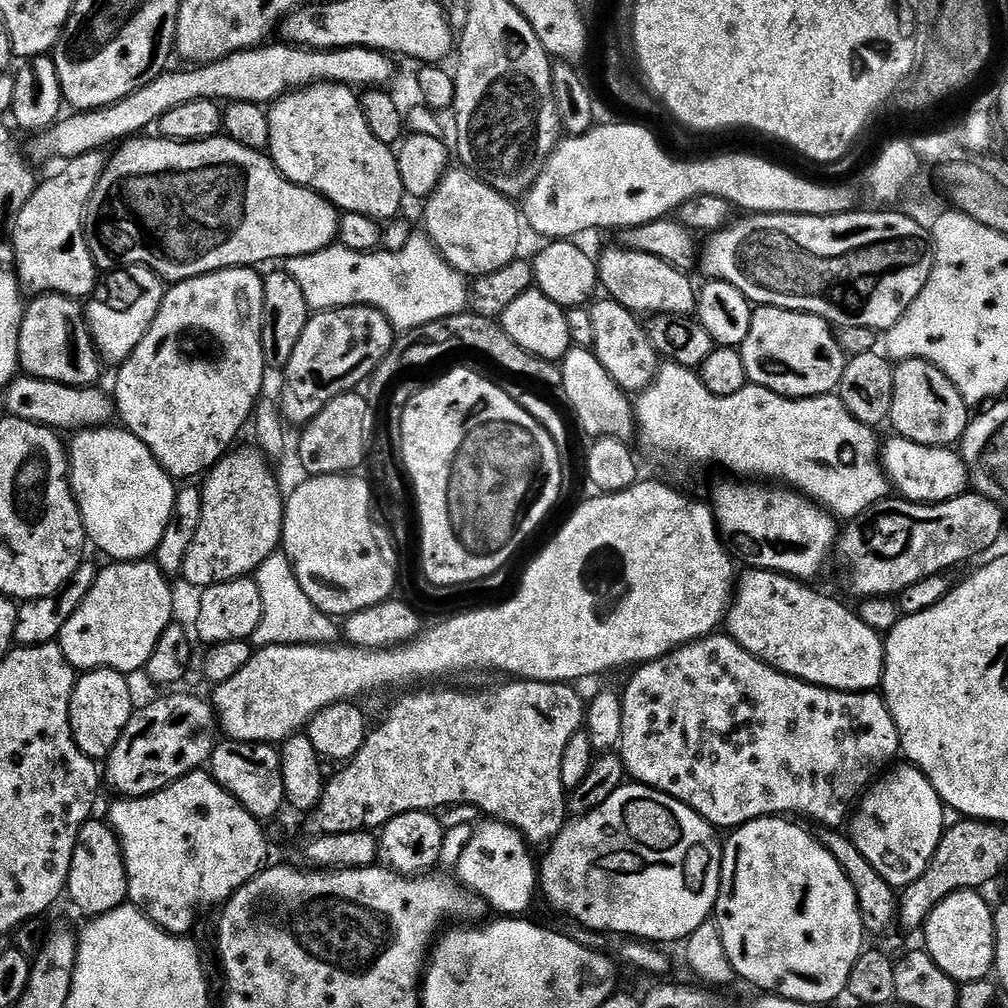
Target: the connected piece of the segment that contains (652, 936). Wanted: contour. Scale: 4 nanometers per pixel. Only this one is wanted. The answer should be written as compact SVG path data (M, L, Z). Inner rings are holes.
M624 782L620 788L614 790L606 802L602 802L600 808L584 816L569 819L564 829L554 837L551 844L547 845L545 852L548 853L545 854L544 861L540 860L538 864L539 891L554 907L561 908L568 915L569 921L576 921L595 932L609 934L621 932L624 938L635 938L641 942L659 942L661 945L668 944L671 940L684 942L687 941L690 934L694 934L694 930L698 930L698 926L709 923L716 910L716 899L720 889L720 871L724 861L722 840L716 836L719 836L717 829L705 822L693 808L686 806L681 800L676 800L657 788L648 788L645 784Z

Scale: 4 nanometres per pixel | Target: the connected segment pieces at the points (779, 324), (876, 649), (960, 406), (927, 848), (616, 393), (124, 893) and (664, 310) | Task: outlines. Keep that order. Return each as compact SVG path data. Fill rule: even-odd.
M760 306L752 313L750 334L738 351L751 383L785 398L827 396L839 389L846 363L835 334L833 325L817 316Z
M748 570L739 577L731 604L728 605L726 632L754 658L788 676L839 692L870 692L884 683L884 636L862 622L859 611L847 608L832 596L808 588L807 583L783 572Z
M901 360L893 367L892 377L894 398L890 424L896 427L895 435L931 448L952 446L962 440L970 419L970 408L964 403L962 394L958 394L954 382L950 382L938 366L925 360Z
M893 767L885 771L865 791L850 820L850 825L852 824L850 835L854 846L862 850L862 858L866 858L866 862L870 862L870 866L874 866L874 870L878 870L878 874L882 874L882 878L886 878L886 882L890 882L897 890L903 890L909 884L913 884L928 869L928 863L936 855L936 848L946 831L946 823L944 824L946 805L934 790L932 783L916 768L903 767Z
M579 346L569 348L563 358L560 373L562 393L568 399L569 406L576 411L576 420L589 438L612 437L625 442L633 439L634 408L629 393L619 388L610 374L606 374L595 351Z
M89 820L78 834L66 889L67 899L72 899L73 906L78 911L85 912L85 917L88 918L110 914L110 910L125 907L128 900L128 871L124 865L124 851L120 845L120 838L111 824L100 820Z
M615 246L598 256L596 275L601 289L609 297L617 300L626 310L636 313L637 317L653 316L691 317L696 311L697 285L692 285L692 276L679 272L674 266L654 258L654 254L635 252L632 248Z

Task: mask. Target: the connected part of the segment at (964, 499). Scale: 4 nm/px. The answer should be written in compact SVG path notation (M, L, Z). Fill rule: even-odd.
M965 494L956 496L941 504L914 504L903 498L885 498L873 508L867 508L862 514L851 517L843 525L834 549L835 559L840 559L844 572L848 575L848 584L856 598L873 596L895 597L902 590L922 582L922 578L947 573L947 568L955 564L964 564L975 556L983 554L1000 540L1000 531L1004 528L1005 509L995 500L984 496Z

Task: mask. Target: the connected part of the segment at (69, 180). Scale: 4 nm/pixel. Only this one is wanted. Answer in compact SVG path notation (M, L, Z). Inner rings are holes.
M103 151L87 152L67 161L57 176L48 181L37 183L30 202L15 216L16 224L10 229L12 245L16 251L14 271L20 278L21 284L32 294L55 294L73 298L88 298L95 292L98 283L98 265L90 254L88 239L84 233L84 214L88 211L88 203L100 181L100 175L106 167L106 156Z

